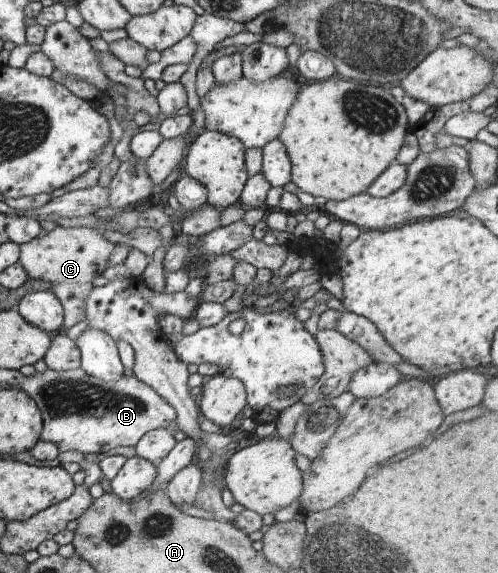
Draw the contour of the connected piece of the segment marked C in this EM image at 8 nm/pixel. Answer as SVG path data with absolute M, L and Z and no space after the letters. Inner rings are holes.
M56 226L43 237L36 237L20 245L18 262L23 266L29 278L51 281L50 289L63 304L64 324L67 331L79 321L86 319L86 303L93 281L109 267L109 258L114 246L103 237L102 231L95 226L65 228Z

